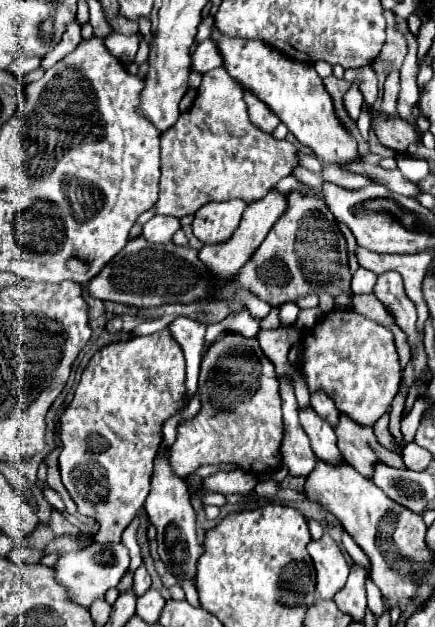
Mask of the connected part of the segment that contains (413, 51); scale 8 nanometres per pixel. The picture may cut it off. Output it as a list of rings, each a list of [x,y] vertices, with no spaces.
[[[397,18],[397,30],[405,36],[405,40],[409,44],[409,52],[407,52],[405,62],[401,66],[401,90],[399,90],[397,116],[405,118],[405,122],[417,126],[417,120],[411,116],[411,110],[413,110],[413,106],[419,100],[419,86],[417,86],[417,42],[413,40],[413,34],[409,32],[407,22],[403,18]]]

